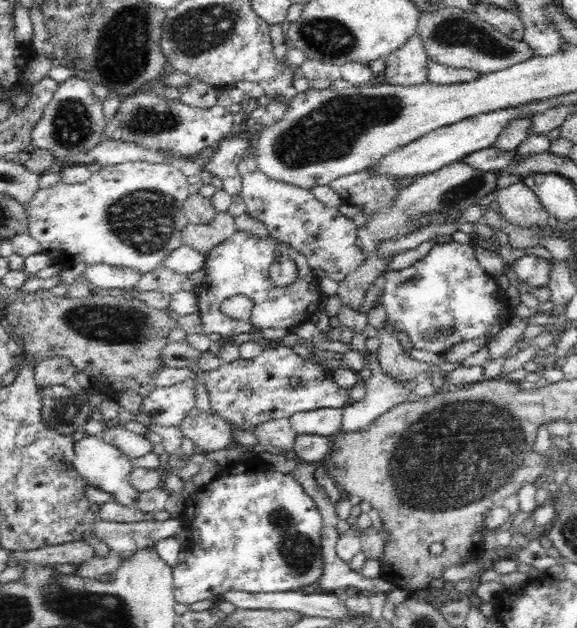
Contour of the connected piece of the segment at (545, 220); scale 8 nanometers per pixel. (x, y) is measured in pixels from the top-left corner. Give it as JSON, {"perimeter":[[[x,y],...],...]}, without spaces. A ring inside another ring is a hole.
{"perimeter":[[[522,180],[507,188],[501,188],[497,192],[496,202],[499,203],[501,215],[511,224],[534,228],[537,225],[553,223],[552,216]]]}

